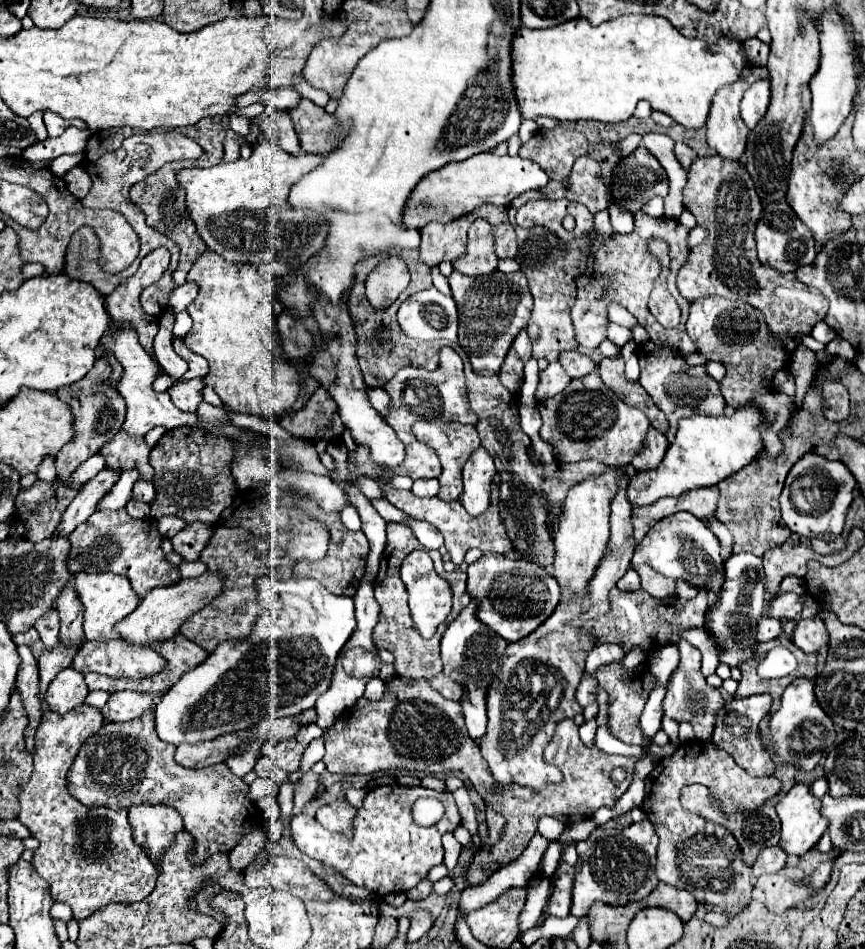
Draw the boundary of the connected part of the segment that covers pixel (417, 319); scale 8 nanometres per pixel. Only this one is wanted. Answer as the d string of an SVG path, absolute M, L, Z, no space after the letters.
M435 287L411 295L399 307L399 327L419 341L457 341L457 305Z

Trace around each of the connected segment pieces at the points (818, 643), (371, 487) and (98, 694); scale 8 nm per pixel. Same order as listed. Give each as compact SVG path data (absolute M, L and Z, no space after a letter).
M819 617L797 621L793 639L791 639L803 653L819 653L823 647L829 645L829 633Z
M351 477L351 481L365 493L365 497L369 497L369 499L385 499L379 481L369 479L369 477L359 477L359 479L353 479Z
M91 691L91 693L87 695L85 703L87 703L87 705L93 705L93 707L97 707L97 709L101 709L101 707L107 703L107 699L109 699L109 693L107 693L107 691Z

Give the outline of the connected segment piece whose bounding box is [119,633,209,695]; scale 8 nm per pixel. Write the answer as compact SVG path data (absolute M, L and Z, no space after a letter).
M177 633L169 641L152 642L150 647L166 660L167 665L151 677L119 679L119 691L129 689L129 691L139 691L139 693L163 695L171 685L175 685L175 681L179 681L179 677L187 669L193 669L197 663L205 661L209 655L203 647L185 639L181 633Z

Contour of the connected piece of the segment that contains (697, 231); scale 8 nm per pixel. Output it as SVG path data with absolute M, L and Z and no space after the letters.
M699 225L692 229L689 233L689 237L687 238L689 249L701 244L707 237L707 234L707 230Z

